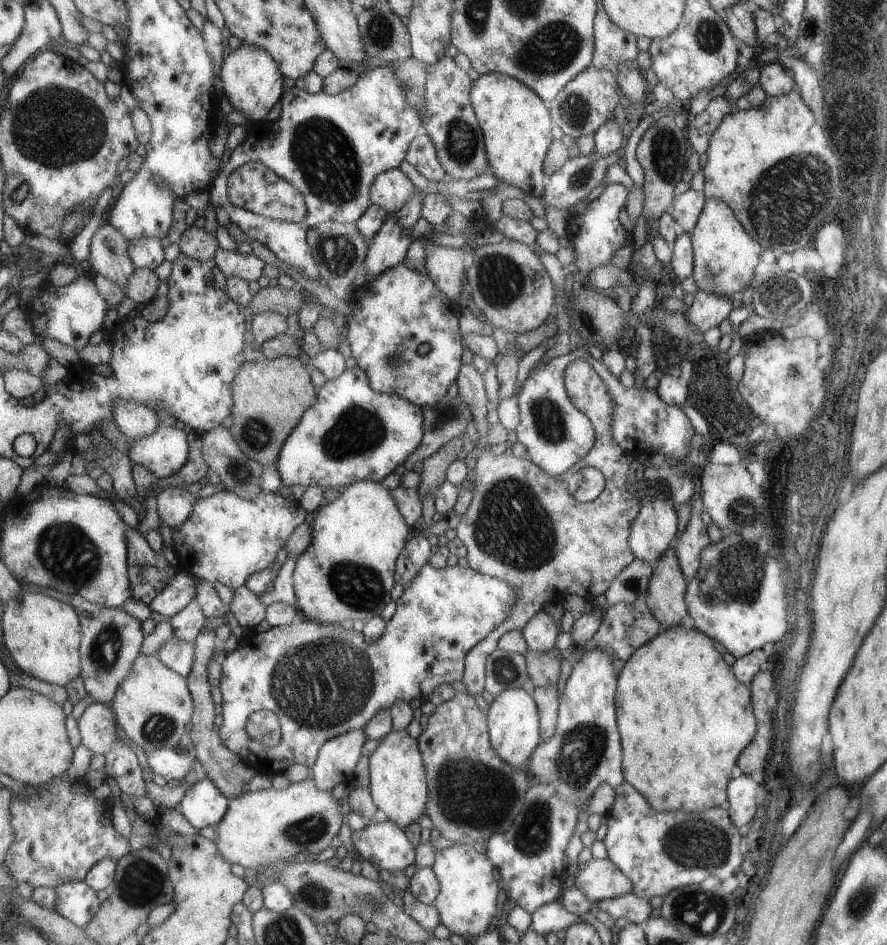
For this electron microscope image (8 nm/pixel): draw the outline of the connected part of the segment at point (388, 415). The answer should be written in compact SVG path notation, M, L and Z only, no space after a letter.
M361 367L347 369L339 378L328 380L320 388L316 402L305 412L299 426L288 438L276 468L287 487L321 485L322 487L350 487L357 481L377 481L389 476L399 465L404 465L424 439L424 410L399 395L377 393L372 389L369 375Z

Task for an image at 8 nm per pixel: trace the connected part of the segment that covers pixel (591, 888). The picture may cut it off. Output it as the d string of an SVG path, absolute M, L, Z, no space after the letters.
M592 857L573 870L574 886L590 901L620 897L632 890L632 881L609 859Z

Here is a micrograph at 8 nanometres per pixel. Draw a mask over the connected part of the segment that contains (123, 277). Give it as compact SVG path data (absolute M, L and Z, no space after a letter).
M111 223L103 225L90 244L88 260L94 273L113 281L126 294L129 277L137 268L129 254L130 241Z

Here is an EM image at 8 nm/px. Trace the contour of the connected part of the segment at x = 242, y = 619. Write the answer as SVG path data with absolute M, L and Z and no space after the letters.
M244 585L233 589L233 599L229 604L231 612L241 627L254 628L267 618L267 606Z

